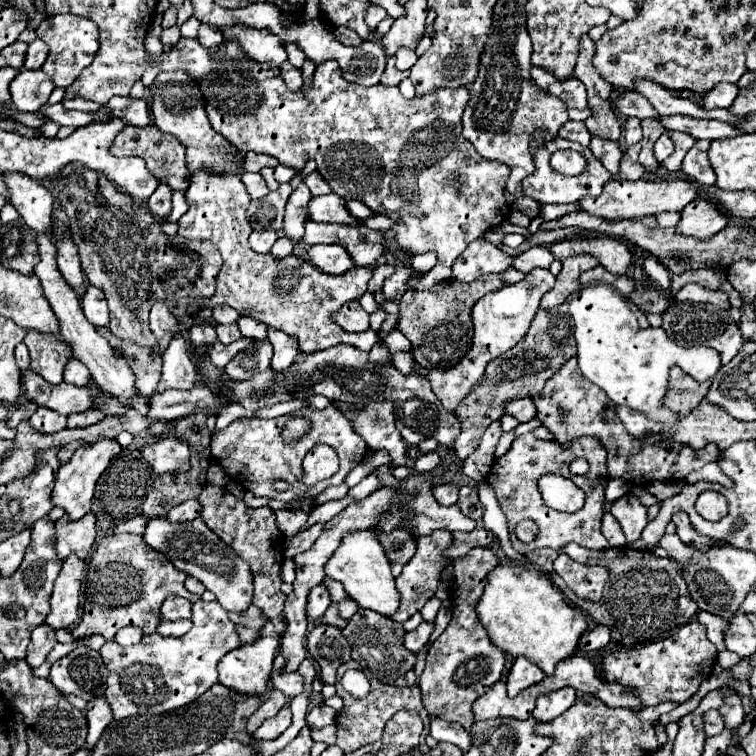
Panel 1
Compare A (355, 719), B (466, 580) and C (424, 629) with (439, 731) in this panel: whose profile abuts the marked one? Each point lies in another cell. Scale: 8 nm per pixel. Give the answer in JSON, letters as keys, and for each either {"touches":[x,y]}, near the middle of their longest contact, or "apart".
{"A":{"touches":[429,725]},"B":{"touches":[450,721]},"C":"apart"}

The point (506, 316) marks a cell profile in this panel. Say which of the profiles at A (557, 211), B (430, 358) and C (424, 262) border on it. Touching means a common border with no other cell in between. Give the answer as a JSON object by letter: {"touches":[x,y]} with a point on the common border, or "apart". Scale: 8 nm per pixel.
{"A":"apart","B":{"touches":[473,325]},"C":"apart"}

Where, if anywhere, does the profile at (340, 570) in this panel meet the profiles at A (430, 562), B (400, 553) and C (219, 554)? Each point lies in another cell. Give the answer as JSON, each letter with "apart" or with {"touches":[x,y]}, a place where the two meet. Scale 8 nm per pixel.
{"A":{"touches":[399,596]},"B":{"touches":[384,554]},"C":"apart"}

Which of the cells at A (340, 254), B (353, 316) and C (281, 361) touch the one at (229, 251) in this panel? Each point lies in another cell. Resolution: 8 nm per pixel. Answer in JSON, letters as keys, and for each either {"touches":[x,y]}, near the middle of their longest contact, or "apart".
{"A":{"touches":[329,273]},"B":{"touches":[340,325]},"C":{"touches":[288,335]}}

